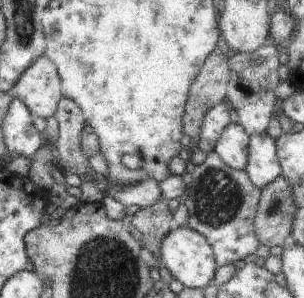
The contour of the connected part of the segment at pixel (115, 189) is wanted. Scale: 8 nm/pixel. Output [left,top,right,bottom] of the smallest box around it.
[103,178,162,208]

